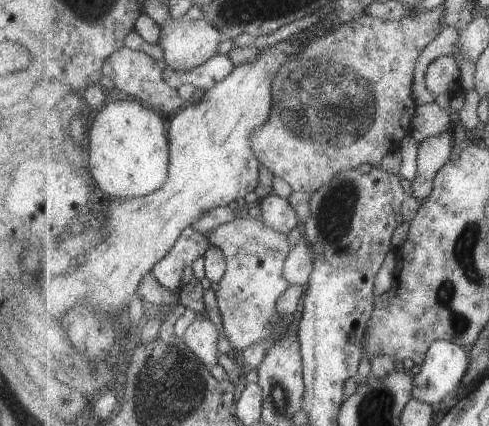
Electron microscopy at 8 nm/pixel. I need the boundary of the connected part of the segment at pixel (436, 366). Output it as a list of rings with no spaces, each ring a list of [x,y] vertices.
[[[444,339],[434,342],[415,376],[413,396],[431,405],[448,394],[454,396],[470,366],[468,354],[467,348],[455,342]]]

